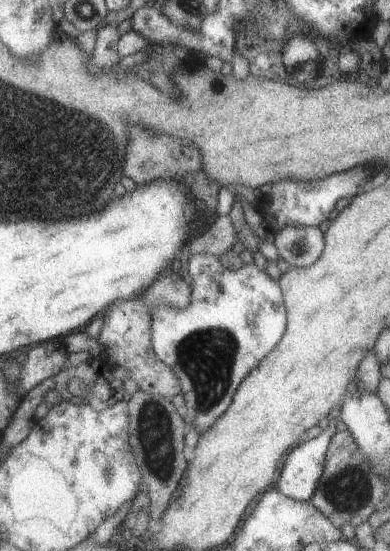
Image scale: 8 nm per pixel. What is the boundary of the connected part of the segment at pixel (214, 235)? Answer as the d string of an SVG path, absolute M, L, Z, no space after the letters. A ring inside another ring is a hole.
M228 215L216 216L213 223L198 238L191 239L187 249L191 255L208 253L220 256L229 249L237 249L237 240Z

